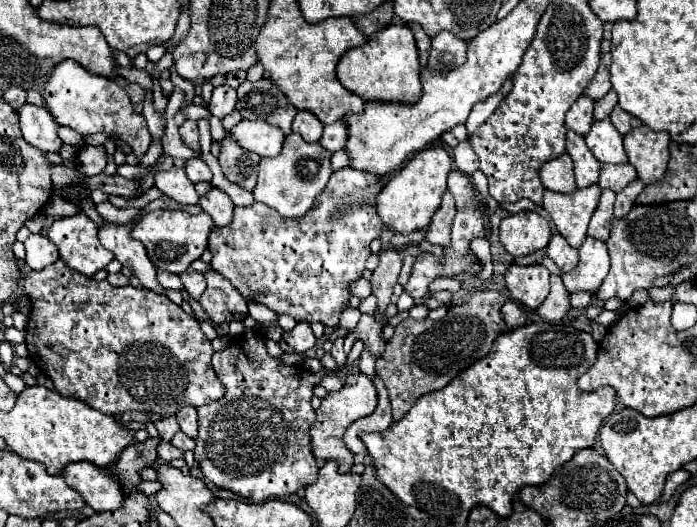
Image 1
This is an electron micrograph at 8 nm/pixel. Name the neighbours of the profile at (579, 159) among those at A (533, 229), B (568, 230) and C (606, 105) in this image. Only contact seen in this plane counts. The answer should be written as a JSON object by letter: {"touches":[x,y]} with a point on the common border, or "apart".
{"A":"apart","B":{"touches":[587,185]},"C":"apart"}

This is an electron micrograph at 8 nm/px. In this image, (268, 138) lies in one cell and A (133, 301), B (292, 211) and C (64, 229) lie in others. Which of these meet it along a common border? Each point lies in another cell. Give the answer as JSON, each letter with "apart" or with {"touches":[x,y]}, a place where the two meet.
{"A":"apart","B":{"touches":[280,150]},"C":"apart"}

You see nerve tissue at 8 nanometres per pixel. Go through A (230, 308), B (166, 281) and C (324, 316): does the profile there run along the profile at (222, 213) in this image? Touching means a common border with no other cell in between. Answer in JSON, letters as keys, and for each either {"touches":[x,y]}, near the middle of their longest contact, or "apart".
{"A":"apart","B":"apart","C":{"touches":[231,220]}}

